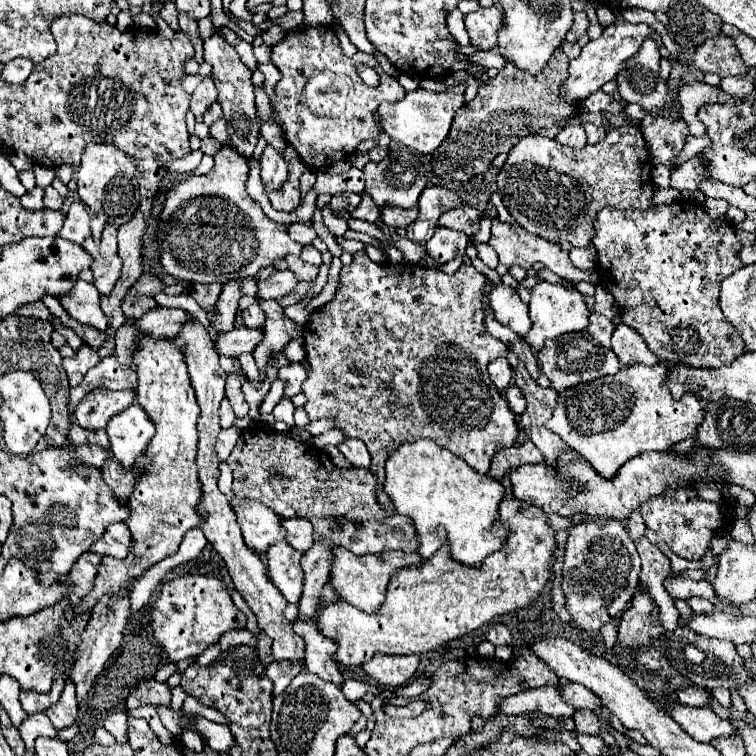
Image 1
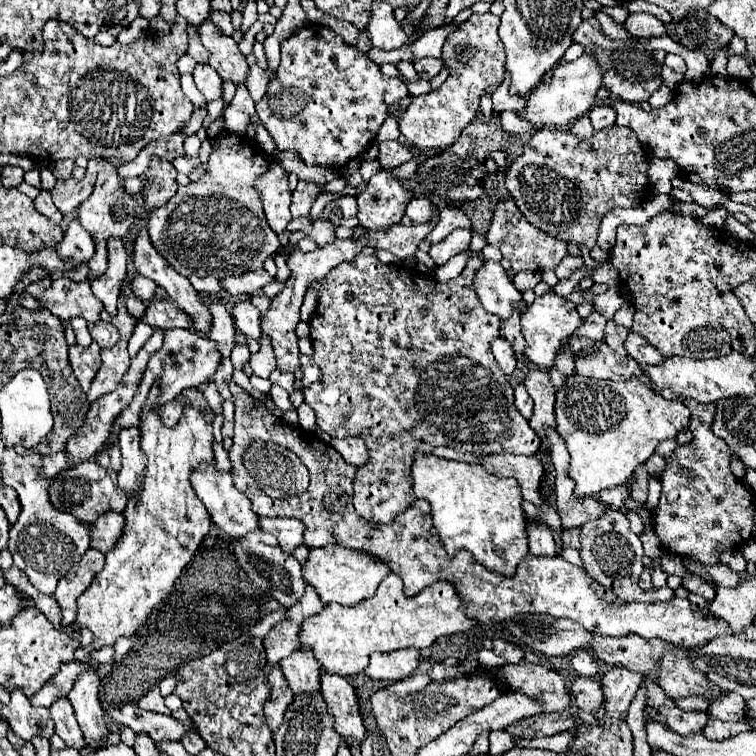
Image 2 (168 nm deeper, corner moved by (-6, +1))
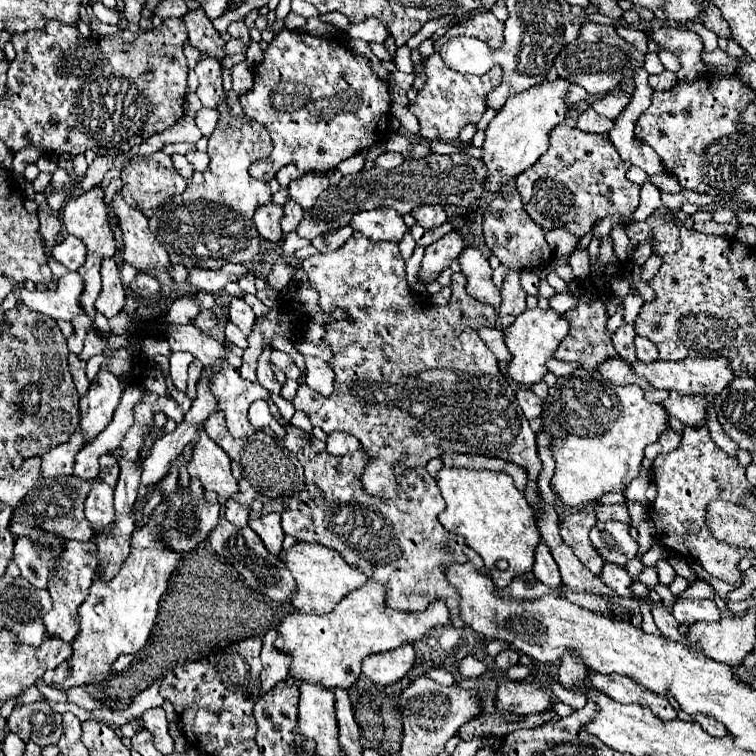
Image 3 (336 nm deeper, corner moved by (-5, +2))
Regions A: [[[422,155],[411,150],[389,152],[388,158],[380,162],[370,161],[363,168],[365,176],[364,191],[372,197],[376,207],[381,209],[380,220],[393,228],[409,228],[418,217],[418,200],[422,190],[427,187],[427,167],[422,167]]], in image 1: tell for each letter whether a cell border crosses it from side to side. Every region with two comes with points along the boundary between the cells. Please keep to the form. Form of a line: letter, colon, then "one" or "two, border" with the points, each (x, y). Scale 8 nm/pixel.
A: two, border (416, 206), (403, 208), (391, 205), (381, 209)

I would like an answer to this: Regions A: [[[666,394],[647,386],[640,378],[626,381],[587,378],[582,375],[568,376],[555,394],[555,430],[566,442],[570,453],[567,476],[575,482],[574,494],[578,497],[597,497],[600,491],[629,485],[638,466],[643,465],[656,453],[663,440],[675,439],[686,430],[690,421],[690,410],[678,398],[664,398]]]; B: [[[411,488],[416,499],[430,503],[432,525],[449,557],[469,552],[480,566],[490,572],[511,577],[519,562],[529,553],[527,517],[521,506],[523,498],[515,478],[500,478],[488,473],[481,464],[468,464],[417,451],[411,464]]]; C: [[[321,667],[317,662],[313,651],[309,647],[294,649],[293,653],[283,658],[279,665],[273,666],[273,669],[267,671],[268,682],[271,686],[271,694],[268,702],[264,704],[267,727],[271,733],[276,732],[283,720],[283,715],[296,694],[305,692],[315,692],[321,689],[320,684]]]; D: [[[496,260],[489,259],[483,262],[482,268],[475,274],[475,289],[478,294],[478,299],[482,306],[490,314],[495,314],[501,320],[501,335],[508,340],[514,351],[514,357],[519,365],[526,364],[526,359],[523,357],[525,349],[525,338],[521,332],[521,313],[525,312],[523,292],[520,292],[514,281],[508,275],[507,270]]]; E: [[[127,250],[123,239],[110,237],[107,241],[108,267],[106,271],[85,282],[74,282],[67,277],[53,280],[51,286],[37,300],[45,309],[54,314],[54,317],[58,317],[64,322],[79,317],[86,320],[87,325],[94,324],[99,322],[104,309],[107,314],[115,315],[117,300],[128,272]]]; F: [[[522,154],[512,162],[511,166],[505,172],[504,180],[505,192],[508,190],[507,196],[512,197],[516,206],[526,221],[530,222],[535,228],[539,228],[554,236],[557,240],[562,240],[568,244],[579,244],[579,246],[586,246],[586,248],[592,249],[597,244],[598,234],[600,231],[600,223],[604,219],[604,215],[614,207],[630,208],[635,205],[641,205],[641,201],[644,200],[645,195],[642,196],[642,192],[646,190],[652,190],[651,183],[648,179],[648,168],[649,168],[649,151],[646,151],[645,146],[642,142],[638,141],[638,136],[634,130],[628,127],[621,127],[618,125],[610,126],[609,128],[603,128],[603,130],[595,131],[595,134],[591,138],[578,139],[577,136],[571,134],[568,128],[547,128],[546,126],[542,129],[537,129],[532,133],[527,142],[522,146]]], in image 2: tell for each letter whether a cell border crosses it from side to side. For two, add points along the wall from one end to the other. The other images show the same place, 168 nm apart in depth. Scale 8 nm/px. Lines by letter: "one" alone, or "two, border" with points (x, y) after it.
A: one
B: one
C: two, border (279, 665), (286, 683), (294, 695)
D: two, border (520, 313), (515, 308), (501, 323)
E: two, border (89, 280), (91, 291), (105, 308)
F: one

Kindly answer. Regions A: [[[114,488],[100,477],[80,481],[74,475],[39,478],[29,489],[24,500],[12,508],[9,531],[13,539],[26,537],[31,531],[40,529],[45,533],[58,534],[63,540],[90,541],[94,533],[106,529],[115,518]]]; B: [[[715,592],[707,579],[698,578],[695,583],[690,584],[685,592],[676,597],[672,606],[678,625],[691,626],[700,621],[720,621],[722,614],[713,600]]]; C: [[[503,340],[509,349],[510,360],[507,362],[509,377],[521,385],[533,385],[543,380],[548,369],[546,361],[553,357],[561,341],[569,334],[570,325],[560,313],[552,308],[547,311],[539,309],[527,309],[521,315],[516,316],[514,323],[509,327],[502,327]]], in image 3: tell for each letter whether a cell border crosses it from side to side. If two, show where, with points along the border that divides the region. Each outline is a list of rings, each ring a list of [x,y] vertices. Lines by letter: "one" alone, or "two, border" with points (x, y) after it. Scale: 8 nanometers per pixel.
A: two, border (92, 480), (88, 493), (84, 498), (83, 513), (94, 532)
B: two, border (676, 599), (684, 597), (712, 600)
C: one

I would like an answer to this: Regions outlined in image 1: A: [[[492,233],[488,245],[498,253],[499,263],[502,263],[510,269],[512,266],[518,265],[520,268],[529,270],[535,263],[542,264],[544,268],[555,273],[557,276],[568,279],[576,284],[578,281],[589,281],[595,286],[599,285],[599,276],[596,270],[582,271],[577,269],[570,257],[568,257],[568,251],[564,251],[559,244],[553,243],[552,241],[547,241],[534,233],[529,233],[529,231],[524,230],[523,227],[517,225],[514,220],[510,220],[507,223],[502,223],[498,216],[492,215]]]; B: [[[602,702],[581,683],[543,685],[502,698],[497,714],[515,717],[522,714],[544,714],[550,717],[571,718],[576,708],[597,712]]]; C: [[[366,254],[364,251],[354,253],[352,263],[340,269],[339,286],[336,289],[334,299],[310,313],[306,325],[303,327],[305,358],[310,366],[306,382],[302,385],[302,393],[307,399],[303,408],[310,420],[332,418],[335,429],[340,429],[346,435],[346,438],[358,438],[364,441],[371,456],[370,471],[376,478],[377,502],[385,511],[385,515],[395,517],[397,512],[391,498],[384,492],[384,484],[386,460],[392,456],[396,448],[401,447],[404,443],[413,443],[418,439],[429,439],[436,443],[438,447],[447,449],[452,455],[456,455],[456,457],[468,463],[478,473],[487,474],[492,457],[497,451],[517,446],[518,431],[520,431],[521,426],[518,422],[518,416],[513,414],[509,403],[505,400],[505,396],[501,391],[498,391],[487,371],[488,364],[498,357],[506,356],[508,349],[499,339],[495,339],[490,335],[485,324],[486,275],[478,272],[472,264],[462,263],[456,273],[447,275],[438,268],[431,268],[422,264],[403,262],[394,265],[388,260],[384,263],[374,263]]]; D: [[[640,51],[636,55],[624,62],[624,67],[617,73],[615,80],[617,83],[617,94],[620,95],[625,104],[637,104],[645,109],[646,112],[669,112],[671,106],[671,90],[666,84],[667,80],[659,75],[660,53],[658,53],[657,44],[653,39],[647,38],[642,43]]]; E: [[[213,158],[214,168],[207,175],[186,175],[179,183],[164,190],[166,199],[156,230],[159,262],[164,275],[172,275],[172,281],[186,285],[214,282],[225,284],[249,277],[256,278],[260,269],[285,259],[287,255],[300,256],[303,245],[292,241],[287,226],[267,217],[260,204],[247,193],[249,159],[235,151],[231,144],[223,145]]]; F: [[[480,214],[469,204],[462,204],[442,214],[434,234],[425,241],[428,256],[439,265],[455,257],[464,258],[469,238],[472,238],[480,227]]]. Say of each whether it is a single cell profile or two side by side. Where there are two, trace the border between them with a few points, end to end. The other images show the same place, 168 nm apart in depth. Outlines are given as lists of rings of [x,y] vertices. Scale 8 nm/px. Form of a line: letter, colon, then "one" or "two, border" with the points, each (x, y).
A: one
B: two, border (557, 686), (556, 689), (560, 696), (569, 705), (577, 707)
C: one
D: one
E: one
F: two, border (437, 226), (458, 230), (463, 232), (468, 238)

